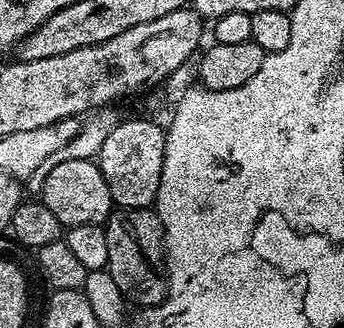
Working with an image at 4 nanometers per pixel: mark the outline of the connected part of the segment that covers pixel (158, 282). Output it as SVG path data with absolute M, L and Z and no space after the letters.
M122 207L113 210L108 216L107 223L103 224L106 233L106 246L110 257L107 270L110 277L114 277L114 285L118 285L121 295L129 304L137 303L140 309L145 307L157 307L166 297L168 292L168 280L164 266L164 227L160 224L160 218L155 210L146 207Z

